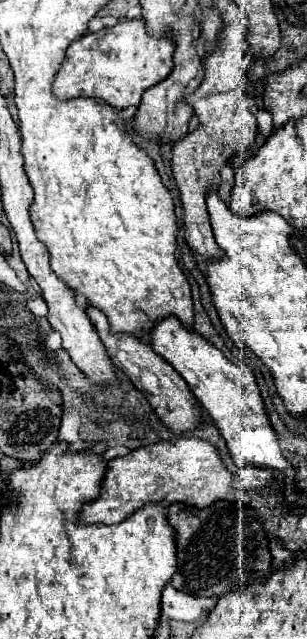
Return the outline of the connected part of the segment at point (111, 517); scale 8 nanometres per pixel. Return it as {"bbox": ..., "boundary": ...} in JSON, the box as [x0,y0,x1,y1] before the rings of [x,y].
{"bbox":[80,438,234,524],"boundary":[[[174,438],[132,450],[126,456],[108,460],[106,474],[100,486],[98,500],[82,506],[80,520],[84,524],[118,524],[126,520],[134,510],[150,502],[186,502],[186,506],[202,508],[216,500],[234,500],[234,488],[230,488],[230,470],[222,464],[218,450],[198,438]]]}

